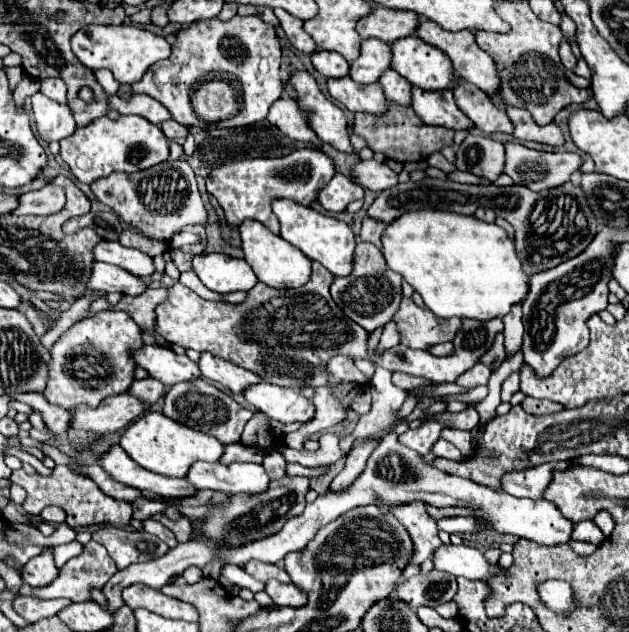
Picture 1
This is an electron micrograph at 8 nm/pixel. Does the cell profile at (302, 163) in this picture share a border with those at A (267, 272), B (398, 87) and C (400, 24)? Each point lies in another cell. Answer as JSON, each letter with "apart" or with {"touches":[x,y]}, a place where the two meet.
{"A":{"touches":[261,223]},"B":"apart","C":"apart"}

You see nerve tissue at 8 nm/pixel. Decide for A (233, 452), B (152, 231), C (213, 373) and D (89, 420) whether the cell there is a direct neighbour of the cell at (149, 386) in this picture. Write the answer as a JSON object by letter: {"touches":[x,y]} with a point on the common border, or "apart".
{"A":"apart","B":"apart","C":"apart","D":{"touches":[138,398]}}

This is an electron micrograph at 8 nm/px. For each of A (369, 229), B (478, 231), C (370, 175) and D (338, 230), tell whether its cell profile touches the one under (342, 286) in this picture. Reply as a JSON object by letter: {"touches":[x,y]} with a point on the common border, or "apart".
{"A":{"touches":[371,243]},"B":{"touches":[388,265]},"C":"apart","D":{"touches":[352,265]}}

